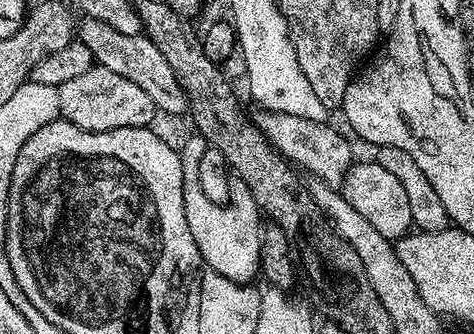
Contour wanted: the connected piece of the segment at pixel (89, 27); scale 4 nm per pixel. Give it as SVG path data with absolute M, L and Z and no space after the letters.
M83 18L77 24L77 38L82 44L89 46L91 59L98 67L113 70L113 74L121 74L121 78L129 78L129 82L141 86L141 90L149 94L160 113L168 112L171 116L179 116L188 111L187 91L181 86L181 82L177 82L169 62L165 62L165 57L161 55L161 50L157 50L157 46L153 46L153 42L147 36L121 34L105 22Z

